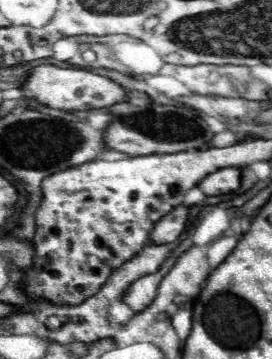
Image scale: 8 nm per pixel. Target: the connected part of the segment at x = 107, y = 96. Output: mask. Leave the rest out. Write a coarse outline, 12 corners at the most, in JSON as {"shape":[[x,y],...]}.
{"shape":[[36,66],[22,90],[58,110],[110,108],[130,92],[82,68]]}

